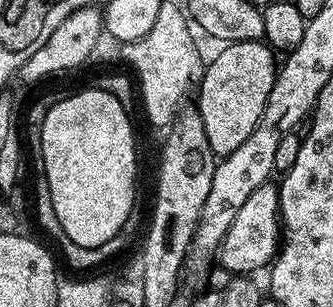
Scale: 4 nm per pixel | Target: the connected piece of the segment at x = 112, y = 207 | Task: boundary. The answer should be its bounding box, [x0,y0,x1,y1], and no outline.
[38,86,136,248]

